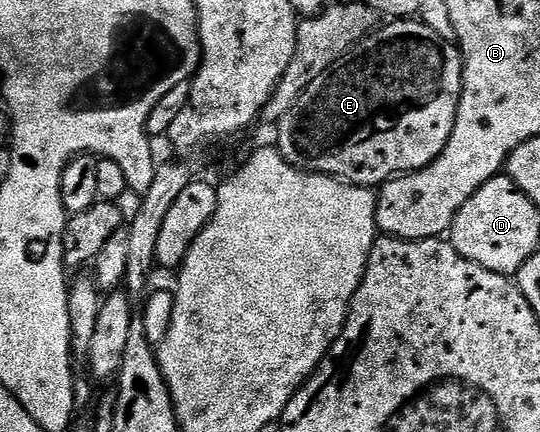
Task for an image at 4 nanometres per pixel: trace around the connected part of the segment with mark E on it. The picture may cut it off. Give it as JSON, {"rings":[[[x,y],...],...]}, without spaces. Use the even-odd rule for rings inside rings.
{"rings":[[[389,20],[386,23],[386,26],[384,23],[372,34],[368,34],[366,38],[356,42],[343,57],[335,60],[335,64],[331,64],[327,68],[327,72],[323,72],[323,76],[315,76],[315,80],[311,80],[311,84],[307,84],[307,88],[301,93],[299,100],[295,100],[292,108],[282,116],[280,122],[276,123],[276,149],[280,150],[281,155],[295,168],[306,170],[312,174],[329,174],[333,178],[340,178],[343,182],[351,183],[352,186],[377,188],[388,182],[390,178],[396,178],[431,165],[443,152],[443,148],[455,128],[457,105],[461,99],[461,51],[454,43],[441,39],[420,20]]]}

